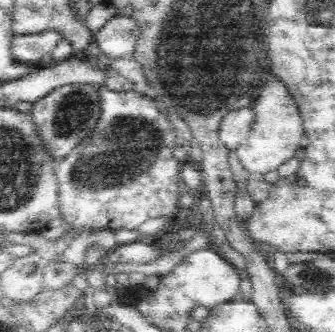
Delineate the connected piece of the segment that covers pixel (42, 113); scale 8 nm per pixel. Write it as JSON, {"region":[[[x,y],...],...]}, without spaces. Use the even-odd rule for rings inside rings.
{"region":[[[79,83],[66,85],[51,91],[43,99],[33,103],[30,114],[47,154],[53,160],[65,159],[76,148],[75,146],[82,144],[83,140],[96,130],[101,115],[99,91],[93,85]]]}

